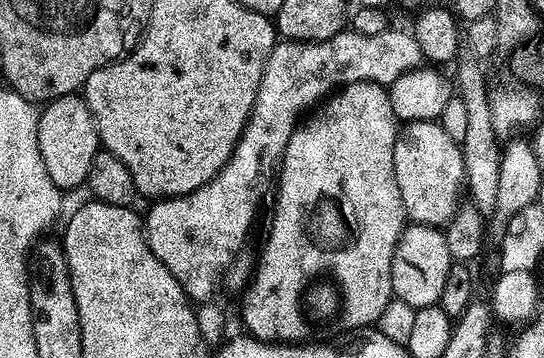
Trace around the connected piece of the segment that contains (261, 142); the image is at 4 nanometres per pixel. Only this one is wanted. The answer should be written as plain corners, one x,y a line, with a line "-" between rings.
344,30
319,44
276,43
274,50
269,54
265,70
261,74
261,82
251,116
247,119
247,125
243,128
237,146
228,158
226,166
213,179
205,182
205,186
184,196
156,199
152,203
155,205
148,210
147,216
145,212
145,235
149,250
153,250
153,254
157,254
165,270
169,270
173,278
177,278
188,300
207,302
214,297
211,295
218,290
223,275
230,270
235,255
242,250
243,243
246,242
247,235
251,232
251,223
254,222
255,215
259,212
259,199
262,198
263,191
267,188
267,175
270,172
272,175
277,162
282,161
285,146
304,113
345,84
371,80
374,84
390,86
394,80
401,78
407,72
416,71
423,63
421,46
417,46
415,37
410,31
388,30
367,37
352,30

